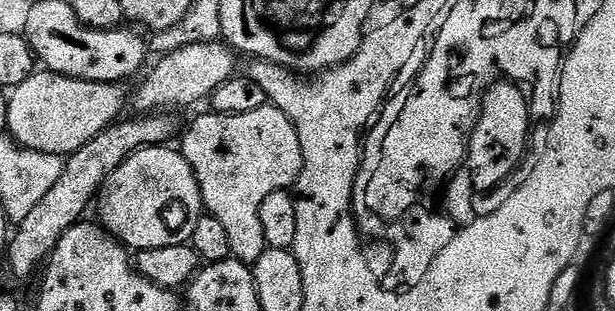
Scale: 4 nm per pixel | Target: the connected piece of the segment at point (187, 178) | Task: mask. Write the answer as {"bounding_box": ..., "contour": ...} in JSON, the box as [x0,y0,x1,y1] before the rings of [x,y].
{"bounding_box":[97,144,205,251],"contour":[[[167,144],[146,146],[136,154],[130,154],[121,164],[121,168],[113,171],[103,183],[103,189],[97,199],[97,210],[99,206],[99,214],[103,217],[102,225],[108,234],[118,238],[132,251],[169,248],[169,244],[190,243],[193,232],[205,213],[203,193],[199,181],[195,179],[193,168],[178,149],[170,150],[171,148]]]}

